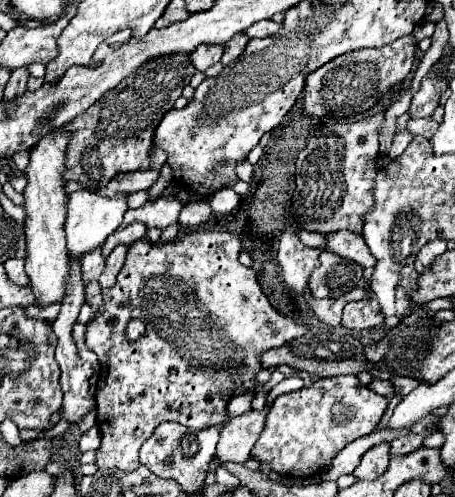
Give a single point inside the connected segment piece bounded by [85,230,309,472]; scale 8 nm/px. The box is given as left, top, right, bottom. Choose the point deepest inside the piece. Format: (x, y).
(207, 318)

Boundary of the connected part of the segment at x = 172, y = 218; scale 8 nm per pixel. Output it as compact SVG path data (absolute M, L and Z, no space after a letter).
M165 196L165 198L159 198L155 202L147 202L145 206L137 208L137 210L129 210L119 229L125 228L131 222L143 222L147 228L157 226L157 228L165 230L169 224L177 222L181 206L183 204L179 202L177 196Z

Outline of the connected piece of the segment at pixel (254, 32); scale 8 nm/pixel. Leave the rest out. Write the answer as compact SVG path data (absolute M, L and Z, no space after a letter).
M261 20L257 24L251 24L249 28L243 30L243 34L247 34L249 38L265 38L265 36L273 36L281 30L281 24L273 22L273 20Z

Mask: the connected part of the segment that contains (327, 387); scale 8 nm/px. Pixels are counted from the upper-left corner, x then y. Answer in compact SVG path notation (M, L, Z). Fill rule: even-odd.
M357 376L323 378L297 392L281 394L275 398L269 410L265 430L255 442L251 456L257 462L269 464L281 476L315 476L327 468L335 454L349 442L371 434L379 424L387 404L389 400L385 396L379 396L363 386Z

